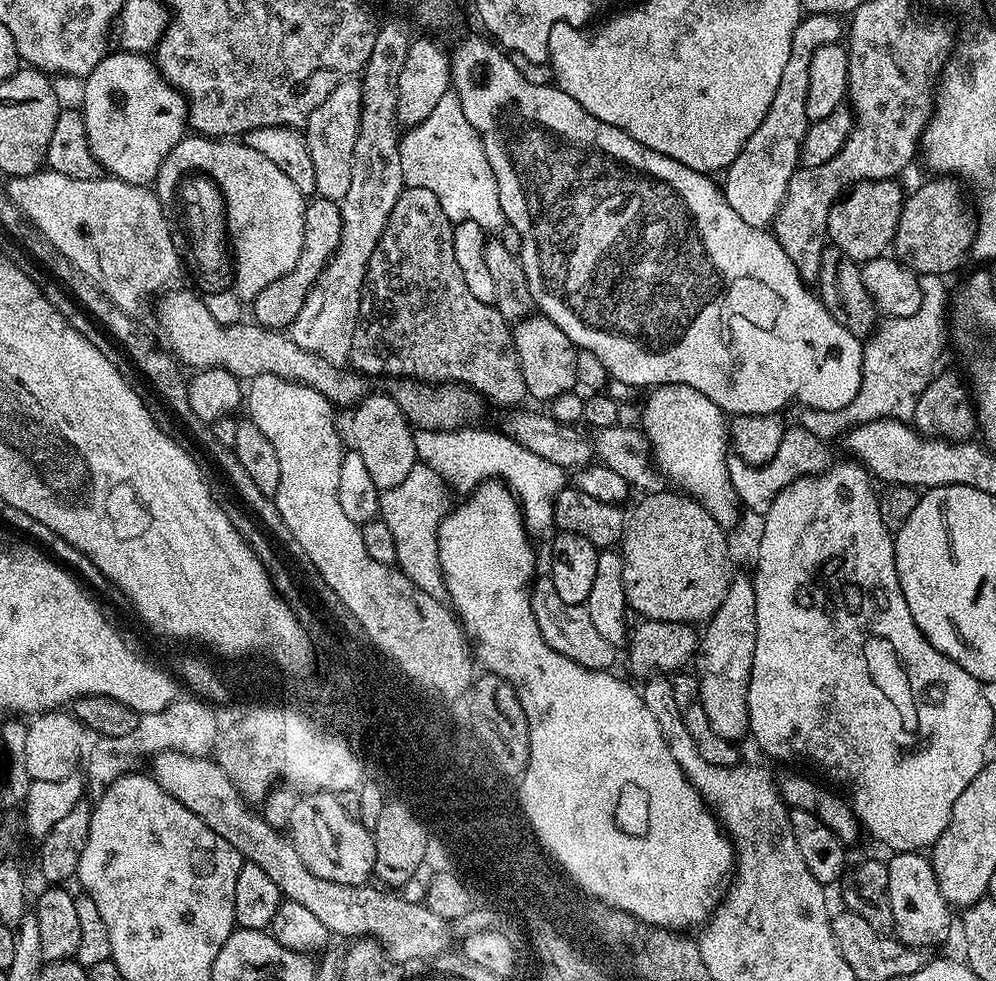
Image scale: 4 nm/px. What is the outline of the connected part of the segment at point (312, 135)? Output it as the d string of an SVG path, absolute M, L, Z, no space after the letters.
M356 78L343 80L310 114L308 123L303 129L304 137L310 150L310 159L314 162L316 196L322 200L339 201L346 198L350 186L350 166L354 162L354 141L358 138L358 122L362 114L362 90Z

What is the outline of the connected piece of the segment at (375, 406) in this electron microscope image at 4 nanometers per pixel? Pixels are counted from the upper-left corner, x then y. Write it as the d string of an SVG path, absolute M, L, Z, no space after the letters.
M369 393L353 409L353 412L352 446L362 456L372 482L380 492L398 486L418 463L413 429L402 414L401 408L389 393Z

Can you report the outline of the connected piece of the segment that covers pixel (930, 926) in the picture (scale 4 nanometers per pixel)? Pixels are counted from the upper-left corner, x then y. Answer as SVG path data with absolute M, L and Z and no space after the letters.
M897 852L891 858L893 860L887 861L888 897L890 910L894 910L894 935L901 944L928 950L931 944L943 942L952 924L953 913L938 890L938 878L927 855L920 852Z

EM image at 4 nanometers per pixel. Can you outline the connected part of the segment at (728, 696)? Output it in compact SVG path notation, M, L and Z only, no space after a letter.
M733 575L726 590L726 598L722 598L722 606L703 625L698 636L695 671L700 682L700 701L702 710L706 710L706 718L710 718L710 726L718 738L726 738L740 742L748 730L748 687L754 666L754 646L758 634L756 621L756 599L754 598L753 577Z

